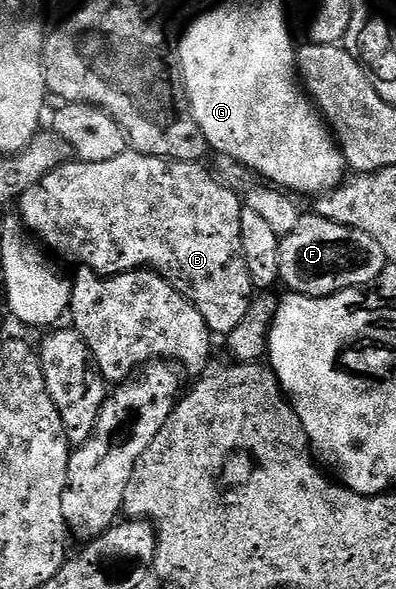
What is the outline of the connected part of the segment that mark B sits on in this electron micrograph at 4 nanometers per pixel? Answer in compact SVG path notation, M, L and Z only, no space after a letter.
M135 151L118 155L118 159L106 159L106 163L86 163L85 161L72 159L69 160L68 164L58 166L53 173L46 175L46 179L42 179L34 187L30 187L30 191L22 194L18 202L18 208L20 208L18 216L23 222L25 230L37 242L47 246L61 262L69 261L70 264L76 265L75 267L80 269L92 269L102 277L116 277L119 273L131 273L133 269L159 273L164 280L170 282L199 311L202 319L206 319L208 330L213 335L220 335L220 333L221 335L227 335L234 331L234 327L238 327L238 323L242 323L242 319L246 316L246 311L250 307L254 296L252 281L249 279L246 259L240 242L242 197L241 194L240 197L236 194L237 190L235 188L225 185L223 181L213 176L209 170L208 174L203 169L204 167L203 164L194 161L167 161L164 157L151 157Z

